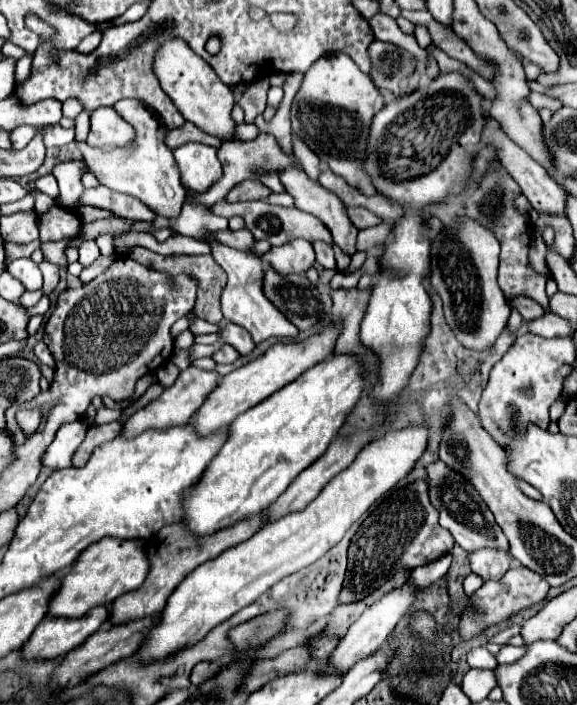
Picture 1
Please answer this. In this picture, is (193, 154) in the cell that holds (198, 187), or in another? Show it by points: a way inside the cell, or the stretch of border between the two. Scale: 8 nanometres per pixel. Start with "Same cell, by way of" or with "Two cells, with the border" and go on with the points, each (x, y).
Same cell, by way of (192, 168)

